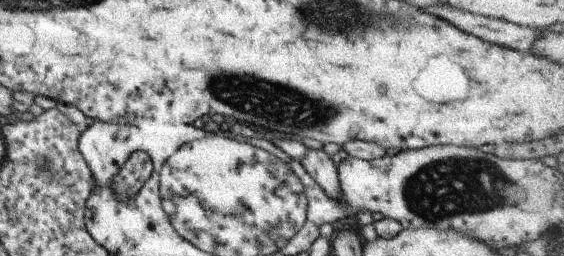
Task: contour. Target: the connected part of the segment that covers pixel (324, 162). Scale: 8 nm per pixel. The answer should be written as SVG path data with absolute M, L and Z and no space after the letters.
M307 148L300 157L299 163L303 166L307 175L312 177L329 197L340 196L337 167L322 149L309 150Z

